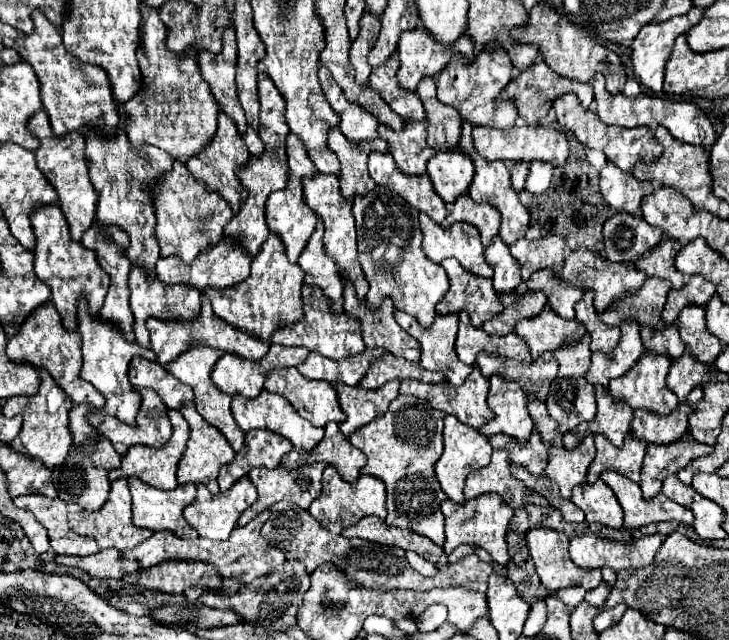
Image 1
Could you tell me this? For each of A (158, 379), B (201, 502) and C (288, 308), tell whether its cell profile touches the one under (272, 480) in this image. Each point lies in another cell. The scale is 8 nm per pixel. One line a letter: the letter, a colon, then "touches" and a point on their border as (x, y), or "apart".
A: apart
B: touches (253, 502)
C: apart

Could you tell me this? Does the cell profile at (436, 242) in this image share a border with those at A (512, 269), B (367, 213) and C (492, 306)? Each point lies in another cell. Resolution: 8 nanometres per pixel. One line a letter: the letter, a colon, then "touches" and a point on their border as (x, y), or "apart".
A: touches (488, 263)
B: touches (421, 242)
C: touches (464, 269)

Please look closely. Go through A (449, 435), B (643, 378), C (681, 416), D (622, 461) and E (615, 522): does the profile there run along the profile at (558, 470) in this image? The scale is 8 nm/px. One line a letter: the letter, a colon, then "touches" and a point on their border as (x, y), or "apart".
A: apart
B: apart
C: apart
D: touches (593, 460)
E: touches (576, 487)

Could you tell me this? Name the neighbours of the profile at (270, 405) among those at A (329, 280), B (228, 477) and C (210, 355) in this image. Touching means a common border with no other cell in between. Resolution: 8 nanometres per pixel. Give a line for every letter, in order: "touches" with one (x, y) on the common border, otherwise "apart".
A: apart
B: touches (273, 432)
C: touches (234, 417)

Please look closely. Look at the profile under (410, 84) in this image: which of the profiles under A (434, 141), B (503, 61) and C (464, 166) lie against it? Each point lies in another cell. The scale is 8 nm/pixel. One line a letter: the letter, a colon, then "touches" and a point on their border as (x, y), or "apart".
A: touches (421, 81)
B: touches (452, 60)
C: apart

